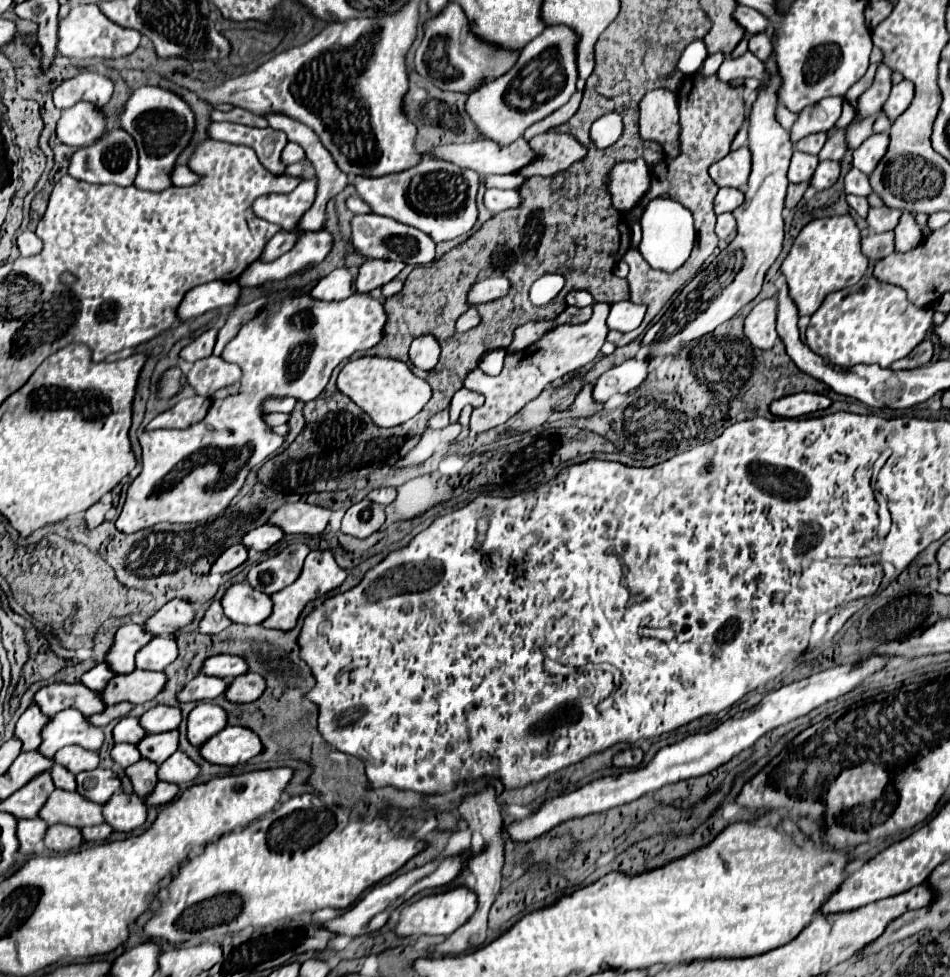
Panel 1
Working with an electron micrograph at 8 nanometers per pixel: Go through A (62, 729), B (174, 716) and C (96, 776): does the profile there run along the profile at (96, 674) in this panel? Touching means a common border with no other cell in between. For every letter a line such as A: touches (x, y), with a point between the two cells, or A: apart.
A: apart
B: apart
C: apart

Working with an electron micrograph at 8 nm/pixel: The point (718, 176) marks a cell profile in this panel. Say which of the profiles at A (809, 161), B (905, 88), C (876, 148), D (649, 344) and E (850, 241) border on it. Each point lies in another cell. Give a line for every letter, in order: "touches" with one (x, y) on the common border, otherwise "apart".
A: apart
B: apart
C: apart
D: touches (751, 163)
E: apart

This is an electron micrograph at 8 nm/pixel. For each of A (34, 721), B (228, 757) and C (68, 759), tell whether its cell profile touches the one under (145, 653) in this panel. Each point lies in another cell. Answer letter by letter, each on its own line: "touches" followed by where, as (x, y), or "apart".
A: apart
B: apart
C: apart

